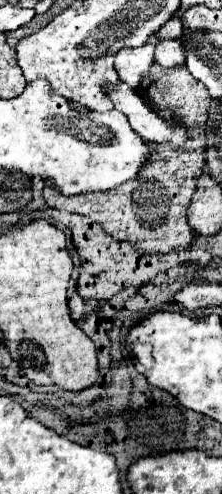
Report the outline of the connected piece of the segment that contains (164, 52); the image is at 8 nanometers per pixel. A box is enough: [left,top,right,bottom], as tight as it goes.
[155,39,185,67]

